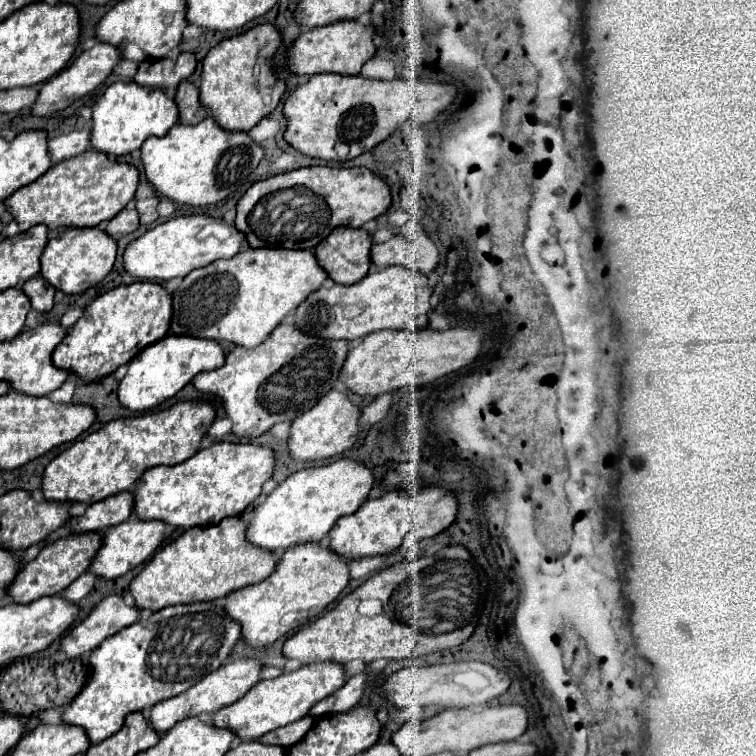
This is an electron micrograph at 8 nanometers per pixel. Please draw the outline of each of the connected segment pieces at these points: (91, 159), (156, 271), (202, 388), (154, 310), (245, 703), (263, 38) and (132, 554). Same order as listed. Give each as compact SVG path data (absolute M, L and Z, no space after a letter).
M86 150L80 156L68 158L48 168L48 172L40 176L40 180L8 196L8 200L4 200L4 206L12 220L18 222L20 232L26 232L36 224L44 224L48 226L48 230L94 228L100 222L114 218L128 202L132 202L136 186L138 170L134 166L112 162L102 152Z
M206 214L178 216L154 226L152 230L130 242L122 254L122 262L126 274L140 282L166 282L178 276L184 278L192 270L208 266L214 260L232 258L242 244L244 236L240 236L240 232L236 232L232 224L224 224L222 220L210 218Z
M280 324L262 344L244 350L234 348L226 354L220 368L202 372L192 380L194 388L224 406L226 418L232 420L232 434L256 438L278 422L294 420L316 404L338 382L340 364L348 354L346 340L324 344L314 336L304 336L294 324Z
M134 282L128 286L118 286L98 296L84 308L84 314L76 320L72 330L68 330L68 336L64 336L62 344L54 350L52 362L56 364L56 368L68 370L72 376L78 376L86 384L96 382L100 378L114 374L122 364L128 364L140 350L164 338L168 334L170 316L172 316L172 298L160 284L136 284Z
M324 662L324 664L302 666L290 674L282 674L278 678L258 682L250 692L246 692L244 698L220 708L212 718L212 726L228 728L236 734L236 738L252 742L264 736L266 732L272 732L280 726L286 726L304 718L316 702L328 698L342 684L344 684L344 668L338 664Z
M262 24L240 36L222 40L206 54L200 76L200 106L210 110L210 116L220 128L228 132L248 132L278 106L286 84L278 80L274 72L274 56L282 46L280 32L272 24Z
M130 518L118 526L108 528L106 532L102 532L102 544L100 544L96 556L92 558L92 566L88 568L88 572L96 574L100 578L106 578L106 580L124 576L128 570L140 566L146 558L150 558L156 552L156 548L162 542L164 528L166 528L164 522L154 522L154 520L142 522L136 518Z

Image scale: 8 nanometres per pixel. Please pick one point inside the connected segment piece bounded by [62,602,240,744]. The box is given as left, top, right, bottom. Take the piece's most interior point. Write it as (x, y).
(162, 654)

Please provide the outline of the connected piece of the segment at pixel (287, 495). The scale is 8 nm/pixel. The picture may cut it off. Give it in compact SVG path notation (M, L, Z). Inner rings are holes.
M336 460L320 468L306 468L284 482L256 508L246 526L246 540L268 552L284 552L304 542L322 542L340 516L348 516L360 508L374 486L374 474L356 460Z

